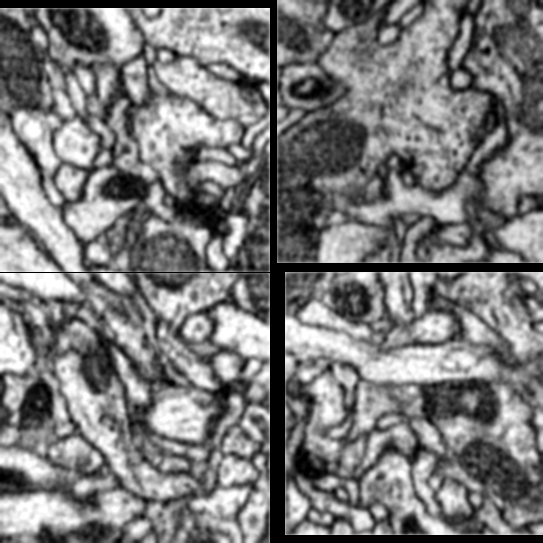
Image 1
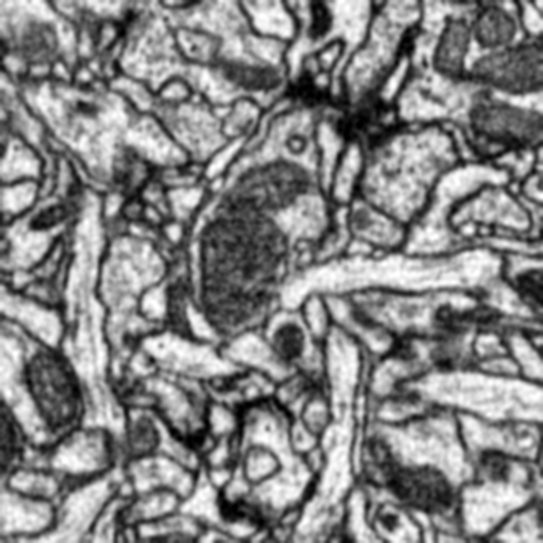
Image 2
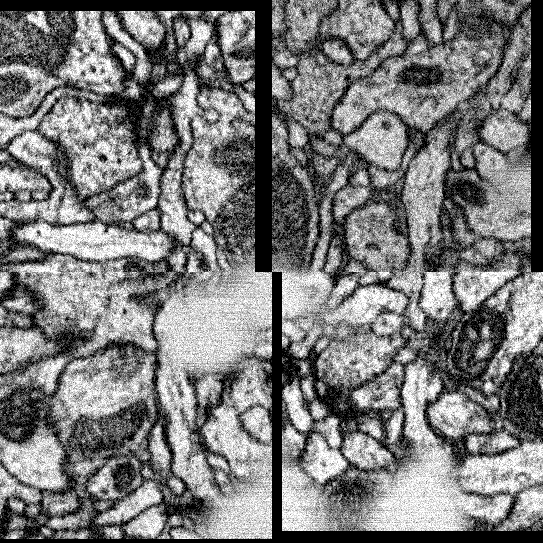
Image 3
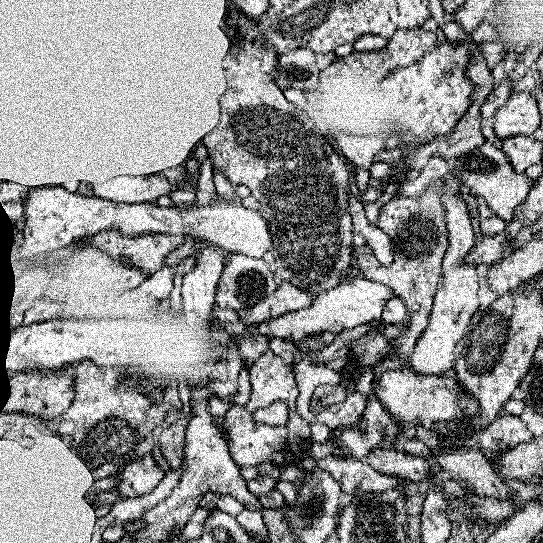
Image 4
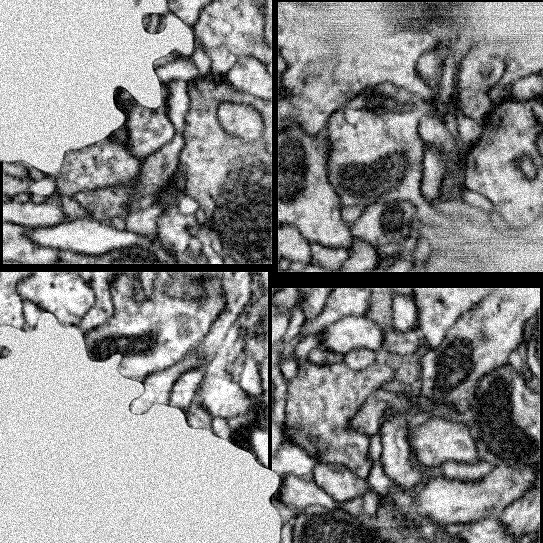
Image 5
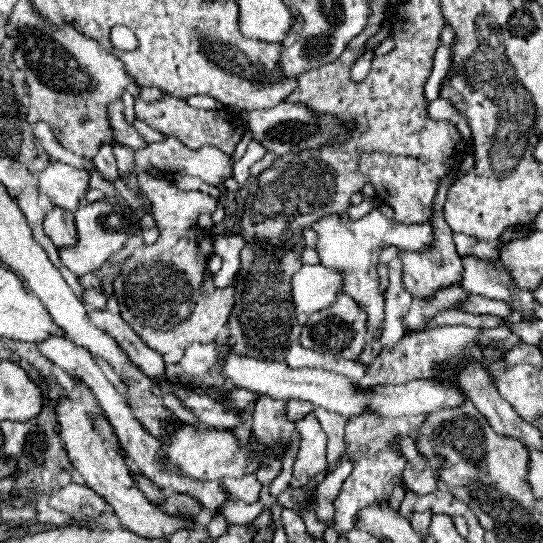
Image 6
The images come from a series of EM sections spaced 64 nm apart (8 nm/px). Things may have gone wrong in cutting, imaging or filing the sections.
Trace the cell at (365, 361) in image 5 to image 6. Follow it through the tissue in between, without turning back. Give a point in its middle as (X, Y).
(200, 358)

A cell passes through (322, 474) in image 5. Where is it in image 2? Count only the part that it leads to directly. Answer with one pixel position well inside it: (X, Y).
(161, 503)

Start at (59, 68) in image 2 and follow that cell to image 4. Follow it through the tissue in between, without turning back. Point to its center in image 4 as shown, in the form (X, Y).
(485, 32)

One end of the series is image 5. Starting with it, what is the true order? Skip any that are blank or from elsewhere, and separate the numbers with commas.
5, 3, 2, 4, 1, 6

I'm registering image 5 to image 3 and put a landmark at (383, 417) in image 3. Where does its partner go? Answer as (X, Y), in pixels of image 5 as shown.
(356, 447)

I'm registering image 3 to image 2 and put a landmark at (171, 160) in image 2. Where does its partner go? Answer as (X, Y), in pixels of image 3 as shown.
(340, 126)

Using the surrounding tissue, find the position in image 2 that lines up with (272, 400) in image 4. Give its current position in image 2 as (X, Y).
(267, 453)

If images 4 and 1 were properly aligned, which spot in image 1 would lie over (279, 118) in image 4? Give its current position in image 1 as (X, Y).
(316, 132)

